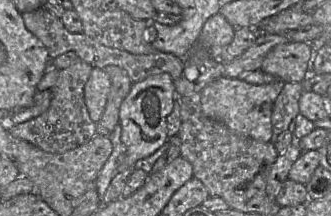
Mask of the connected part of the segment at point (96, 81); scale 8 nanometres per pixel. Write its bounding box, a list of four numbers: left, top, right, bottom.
[84,68,110,123]

